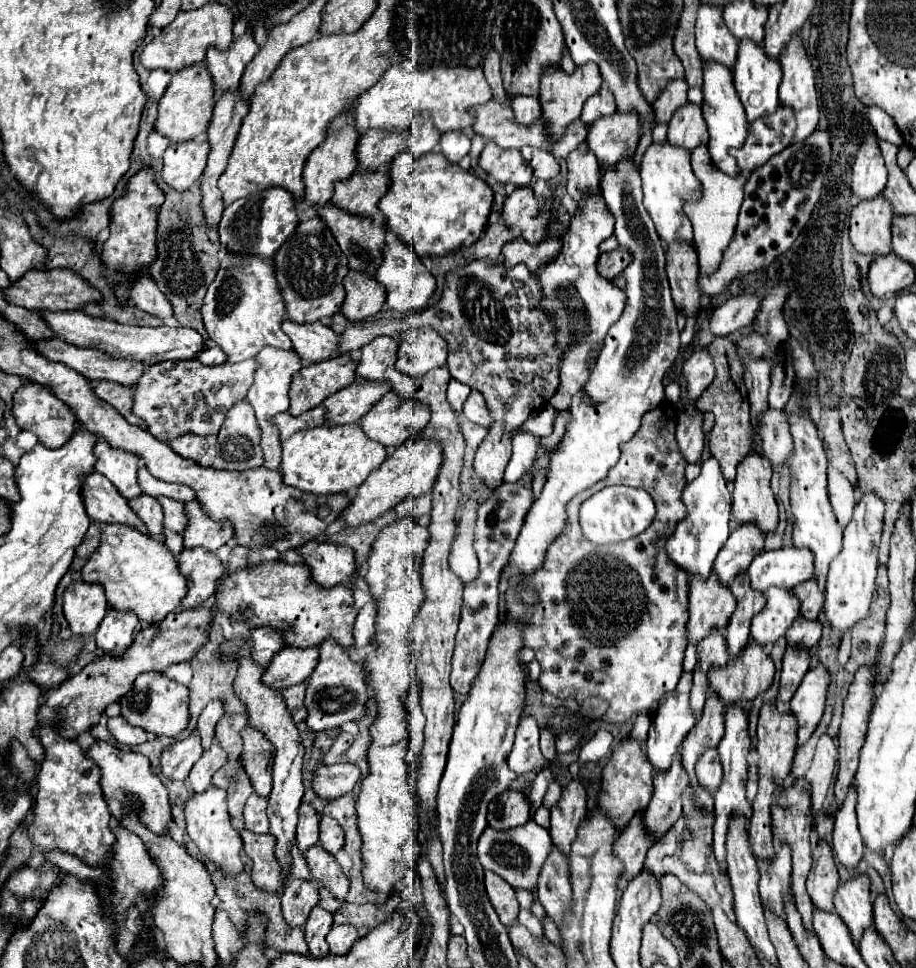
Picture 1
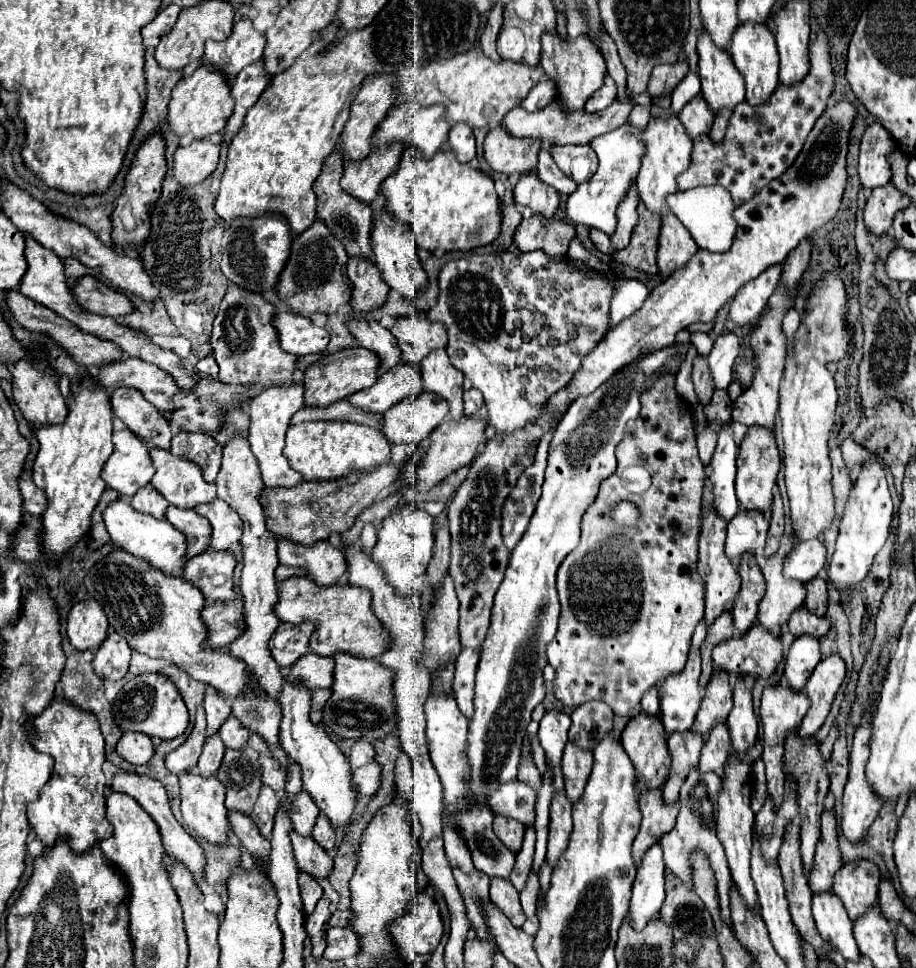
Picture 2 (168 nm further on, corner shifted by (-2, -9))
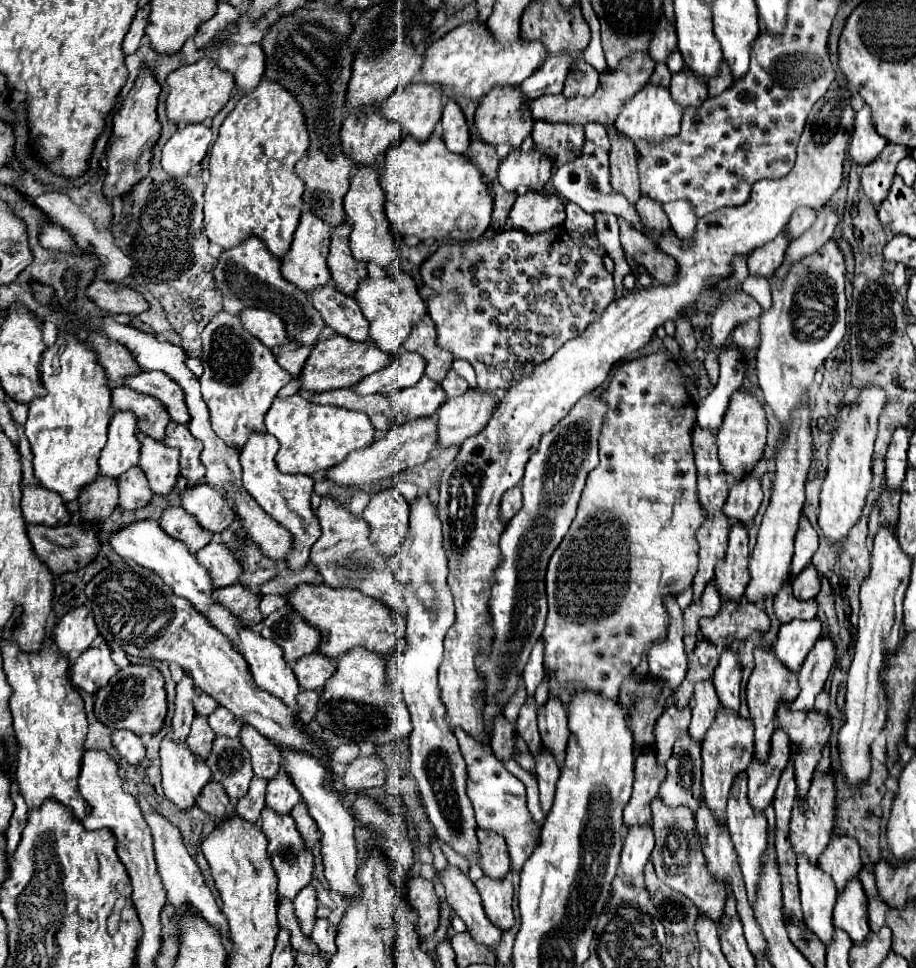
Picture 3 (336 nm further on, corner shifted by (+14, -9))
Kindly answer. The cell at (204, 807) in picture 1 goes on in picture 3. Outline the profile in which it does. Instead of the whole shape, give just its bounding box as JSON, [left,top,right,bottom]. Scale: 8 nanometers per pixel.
[160,736,212,810]

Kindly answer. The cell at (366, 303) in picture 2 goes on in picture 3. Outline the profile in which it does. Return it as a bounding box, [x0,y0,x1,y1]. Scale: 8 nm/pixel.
[328,218,368,296]

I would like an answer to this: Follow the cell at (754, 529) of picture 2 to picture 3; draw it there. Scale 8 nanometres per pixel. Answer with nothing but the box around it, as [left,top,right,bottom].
[724,470,762,524]

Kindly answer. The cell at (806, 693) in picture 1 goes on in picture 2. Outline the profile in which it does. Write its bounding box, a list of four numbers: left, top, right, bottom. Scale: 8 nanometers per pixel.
[798,656,846,738]

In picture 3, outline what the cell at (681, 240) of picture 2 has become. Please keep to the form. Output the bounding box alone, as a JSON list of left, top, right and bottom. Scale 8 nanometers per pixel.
[636,196,670,242]

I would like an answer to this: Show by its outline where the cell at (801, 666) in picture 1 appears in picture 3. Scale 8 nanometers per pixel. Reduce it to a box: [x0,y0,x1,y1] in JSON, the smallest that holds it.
[774,618,822,672]

